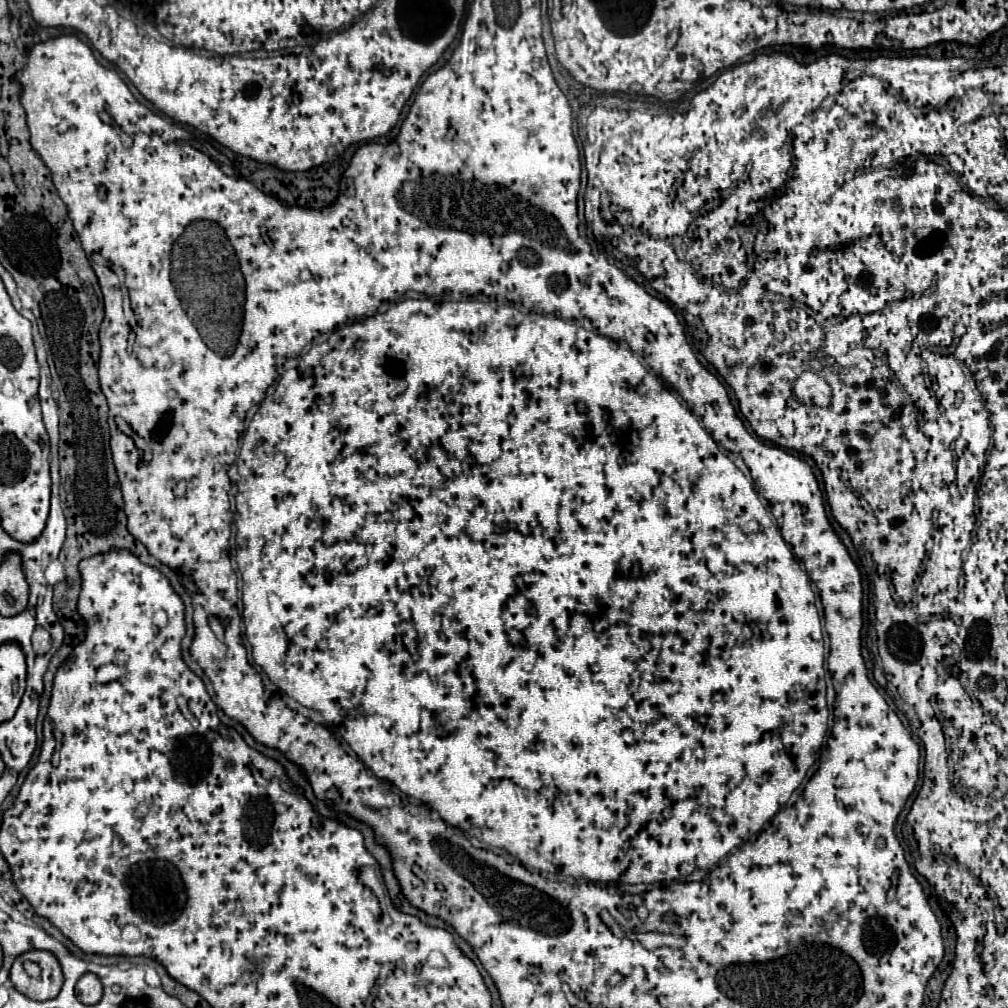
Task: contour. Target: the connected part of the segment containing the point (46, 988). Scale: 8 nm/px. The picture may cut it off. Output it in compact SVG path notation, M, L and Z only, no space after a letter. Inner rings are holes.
M27 951L27 953L19 955L11 967L9 979L19 993L23 993L25 997L35 999L35 1001L47 1001L47 999L57 997L57 993L61 991L61 985L63 985L61 967L49 951ZM25 961L33 961L41 967L39 979L33 979L25 973L25 969L23 969Z

